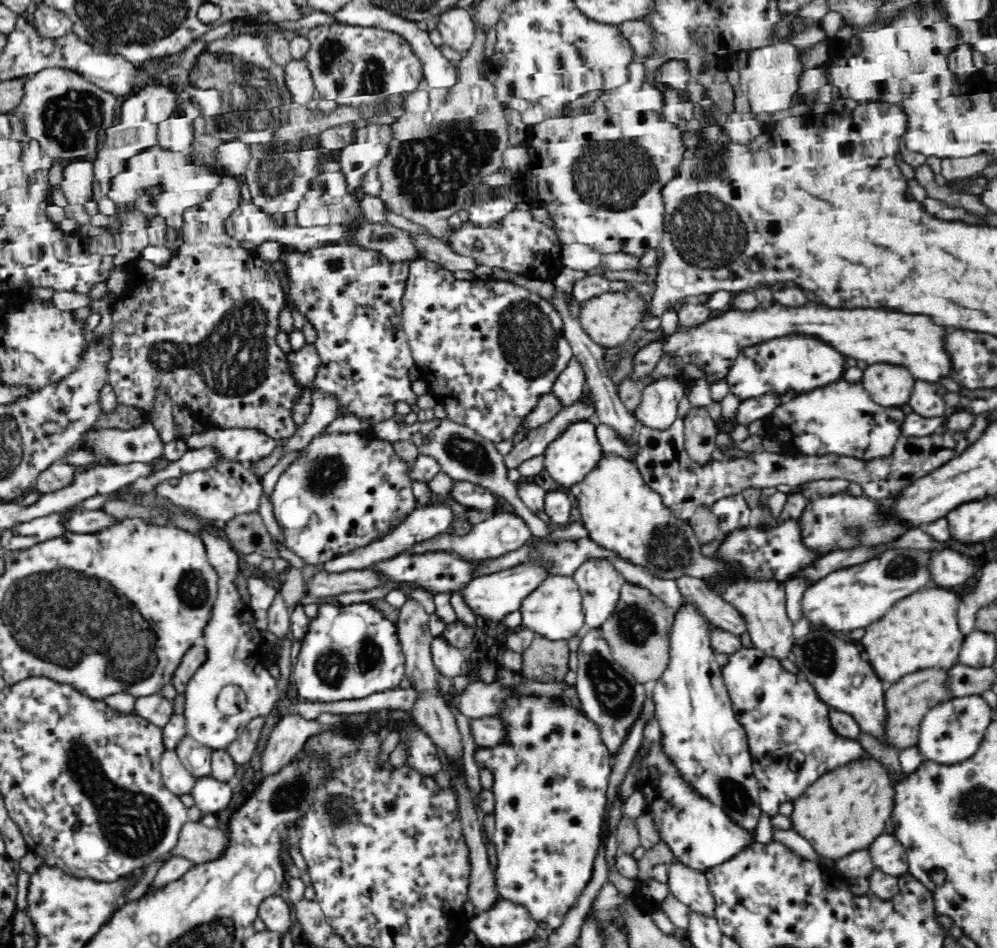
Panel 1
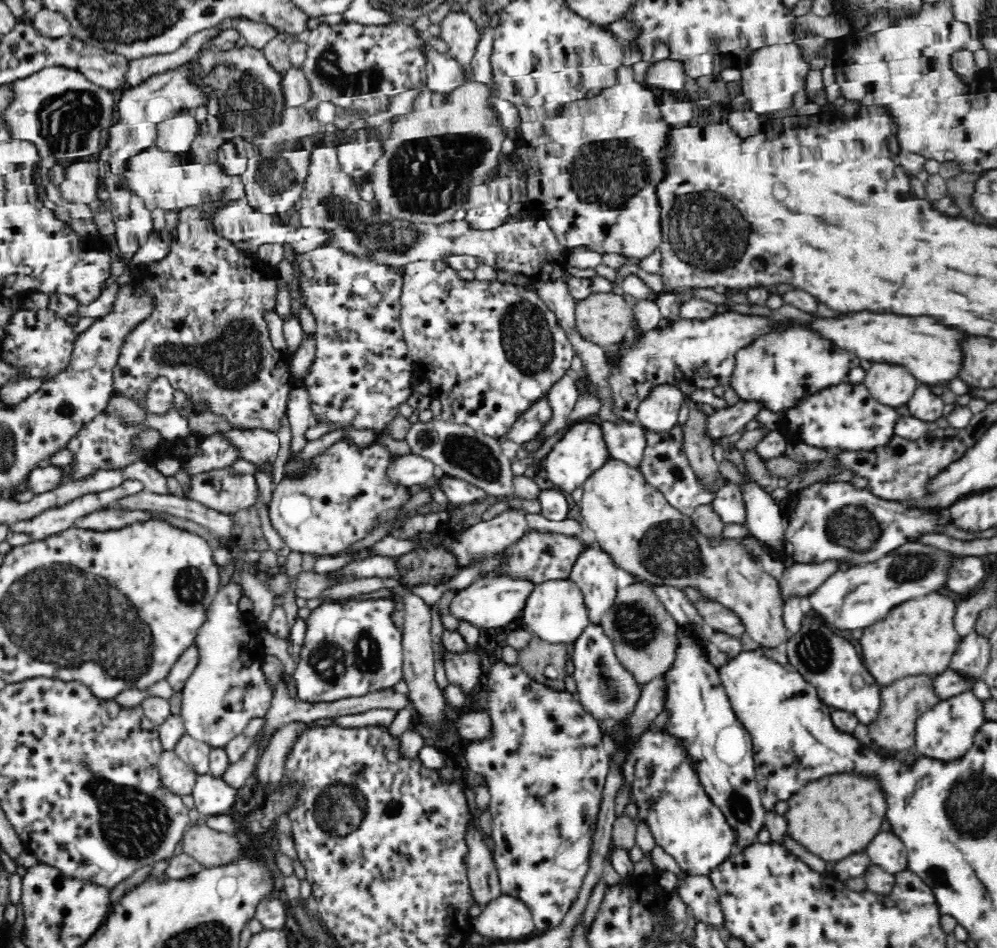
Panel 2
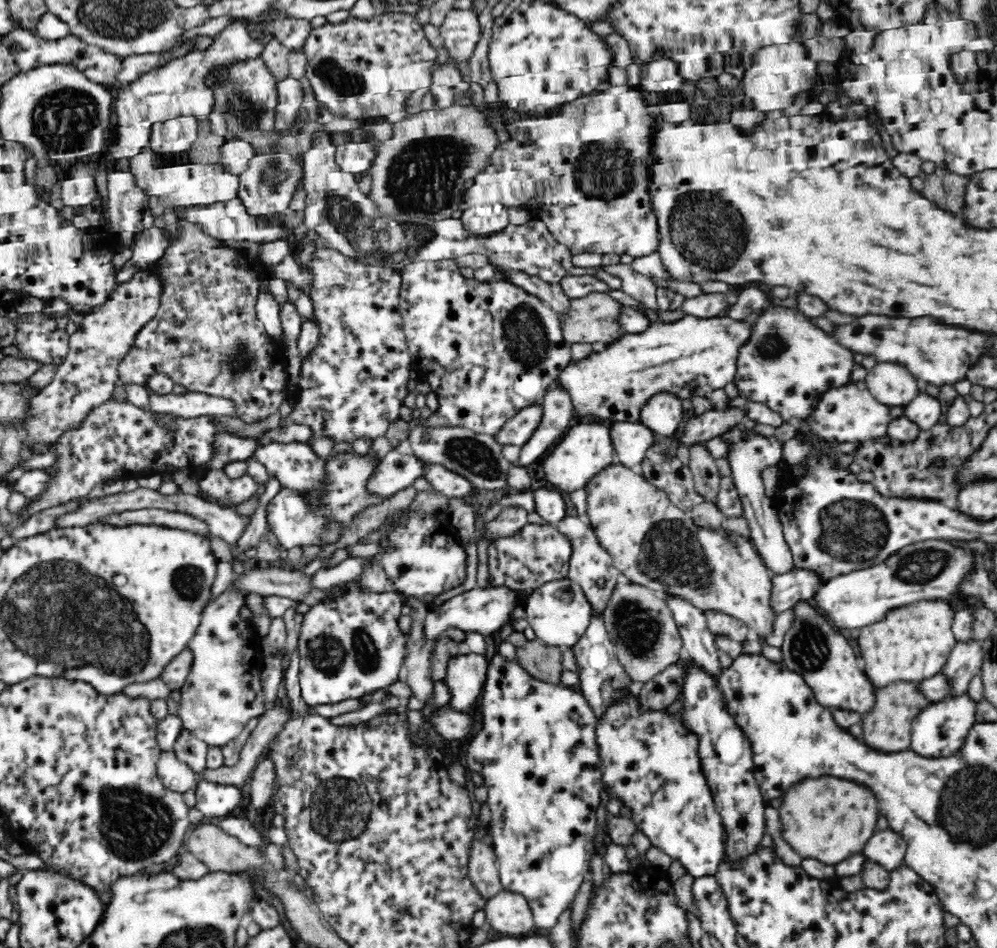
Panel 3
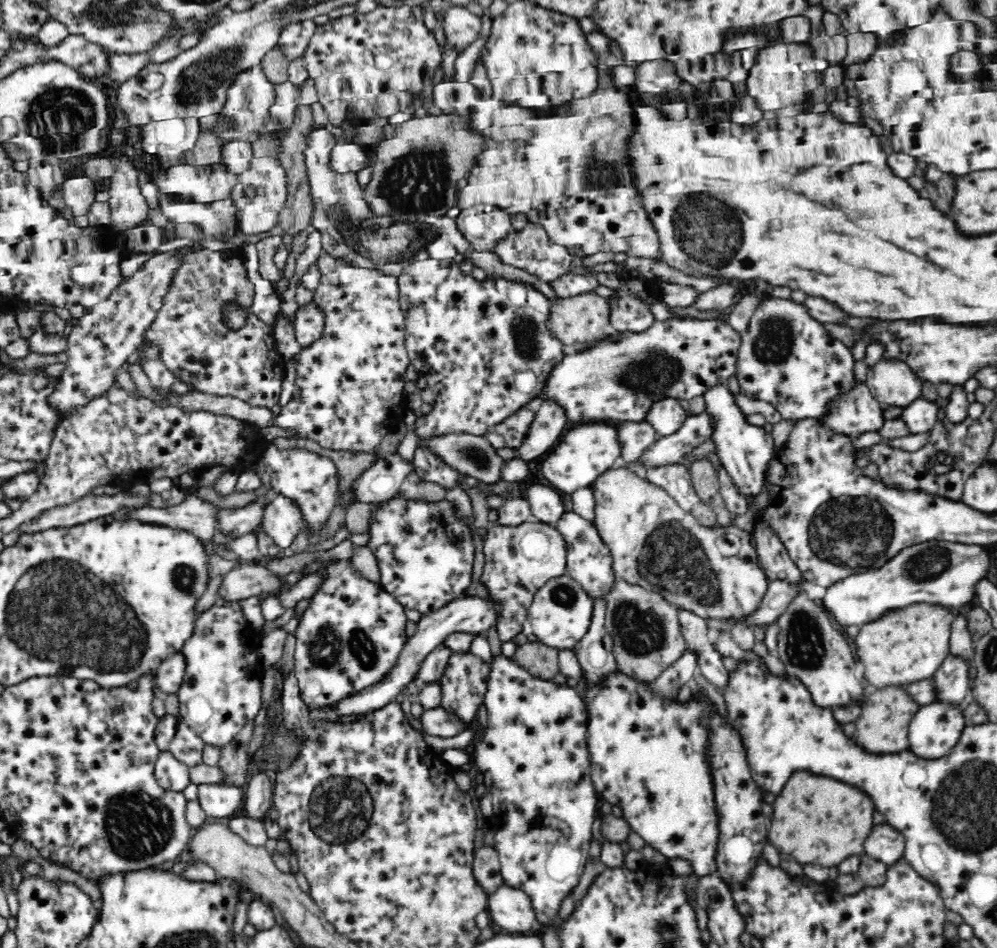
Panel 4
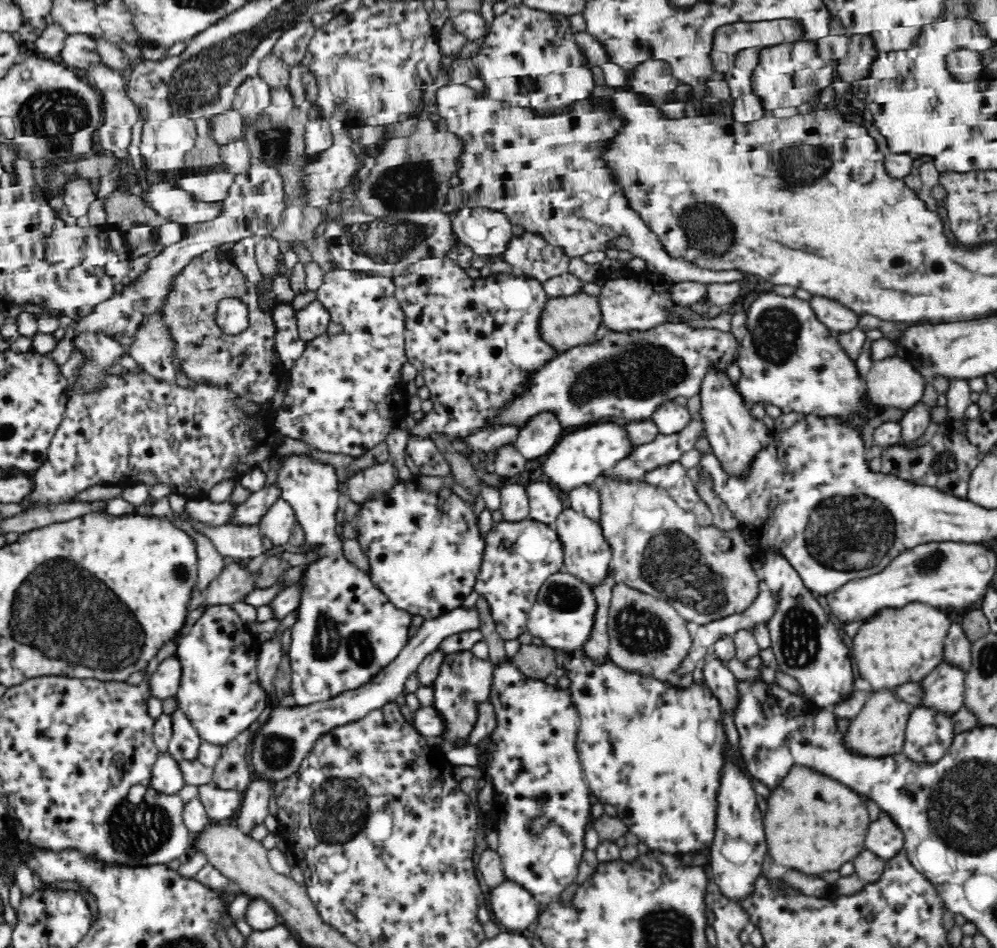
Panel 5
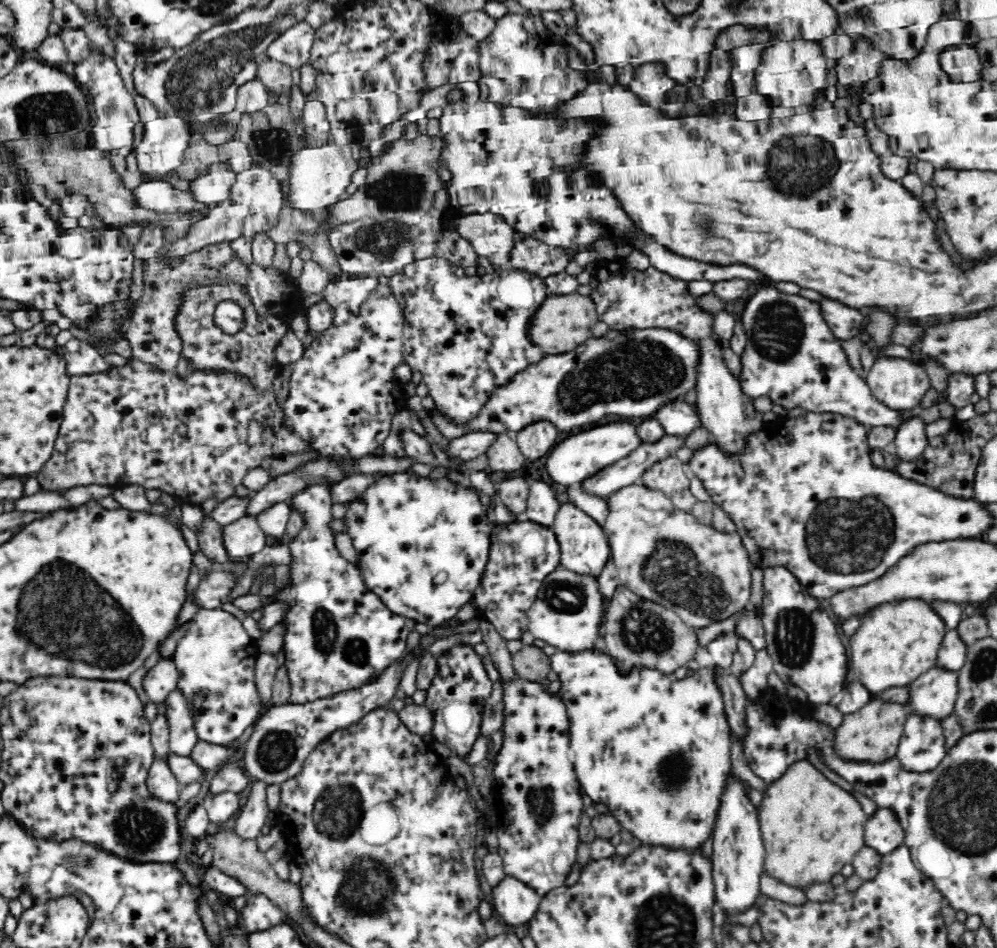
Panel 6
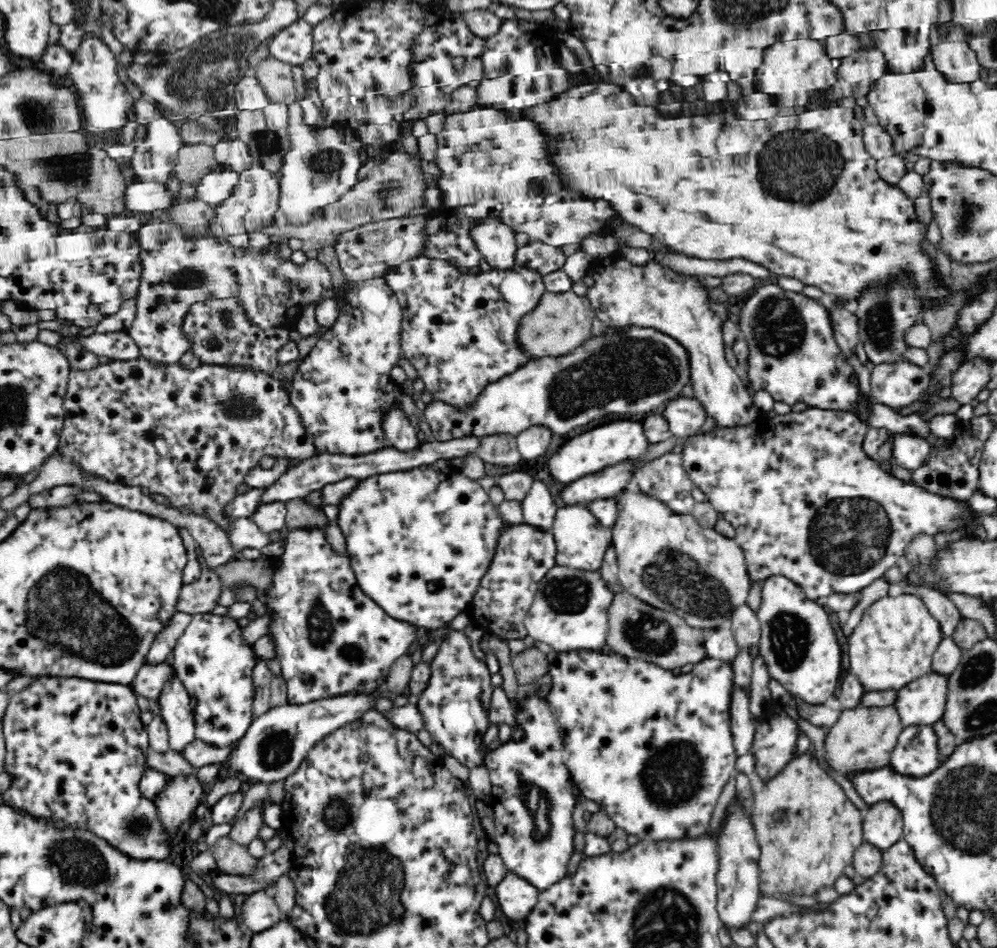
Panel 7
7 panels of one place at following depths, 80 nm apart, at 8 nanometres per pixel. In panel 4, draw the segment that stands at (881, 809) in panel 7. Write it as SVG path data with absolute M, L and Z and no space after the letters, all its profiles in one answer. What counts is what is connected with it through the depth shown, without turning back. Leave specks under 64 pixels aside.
M886 823L876 825L865 842L863 852L888 867L903 857L906 844L904 835Z

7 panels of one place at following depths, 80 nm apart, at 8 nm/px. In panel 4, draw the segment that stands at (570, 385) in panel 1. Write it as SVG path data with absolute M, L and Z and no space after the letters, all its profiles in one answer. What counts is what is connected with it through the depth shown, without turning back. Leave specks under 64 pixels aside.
M542 399L536 418L518 448L519 458L524 462L542 459L561 440L568 421L566 407L558 399Z

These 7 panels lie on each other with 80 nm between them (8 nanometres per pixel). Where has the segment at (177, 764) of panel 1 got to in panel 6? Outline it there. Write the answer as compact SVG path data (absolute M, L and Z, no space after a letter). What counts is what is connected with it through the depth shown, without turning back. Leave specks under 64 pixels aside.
M161 756L152 763L148 778L146 778L146 786L154 797L166 801L176 801L182 786L166 762L168 759Z

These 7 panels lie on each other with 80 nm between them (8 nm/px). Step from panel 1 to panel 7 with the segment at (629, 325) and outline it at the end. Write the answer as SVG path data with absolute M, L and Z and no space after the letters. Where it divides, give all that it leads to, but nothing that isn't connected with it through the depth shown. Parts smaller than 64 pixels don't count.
M546 291L540 304L521 320L519 341L533 358L564 356L570 354L582 342L588 342L592 338L591 326L594 316L592 303L586 294L578 296L573 291L560 294Z

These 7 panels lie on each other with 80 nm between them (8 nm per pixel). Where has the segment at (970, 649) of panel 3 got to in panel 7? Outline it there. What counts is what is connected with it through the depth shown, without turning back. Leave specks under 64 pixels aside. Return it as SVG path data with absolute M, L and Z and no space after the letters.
M932 672L920 676L899 691L899 699L894 706L904 727L910 724L933 725L945 716L950 694L949 680L949 676Z

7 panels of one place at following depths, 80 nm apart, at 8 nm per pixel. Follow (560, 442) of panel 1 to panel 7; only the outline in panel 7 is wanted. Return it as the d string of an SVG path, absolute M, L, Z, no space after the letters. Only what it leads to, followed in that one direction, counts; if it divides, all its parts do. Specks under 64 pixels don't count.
M620 420L614 424L606 424L594 430L587 430L580 436L574 436L559 446L558 450L550 457L548 470L558 484L576 483L586 476L594 475L603 468L614 466L626 459L640 457L645 452L648 444L644 436L640 421Z

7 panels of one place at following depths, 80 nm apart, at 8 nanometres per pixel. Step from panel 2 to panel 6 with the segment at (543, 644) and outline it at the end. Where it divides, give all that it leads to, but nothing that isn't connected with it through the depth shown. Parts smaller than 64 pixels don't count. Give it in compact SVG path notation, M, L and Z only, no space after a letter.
M535 645L523 647L511 655L515 675L530 681L541 681L552 675L551 662L548 654Z

